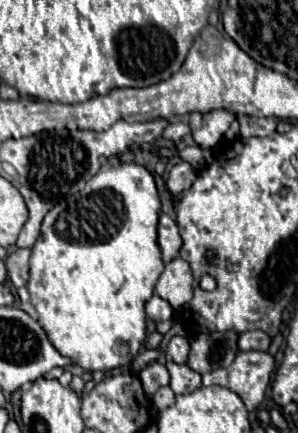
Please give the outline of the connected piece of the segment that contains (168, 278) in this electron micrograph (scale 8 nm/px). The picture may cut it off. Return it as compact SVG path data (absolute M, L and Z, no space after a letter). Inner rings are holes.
M174 258L166 264L162 276L156 282L156 294L168 300L174 310L192 300L192 270L186 260Z

